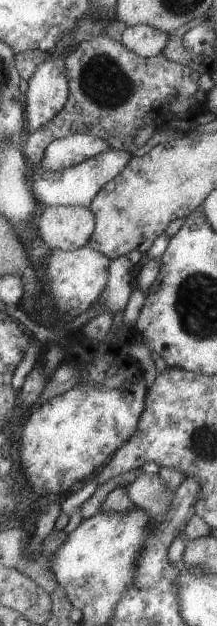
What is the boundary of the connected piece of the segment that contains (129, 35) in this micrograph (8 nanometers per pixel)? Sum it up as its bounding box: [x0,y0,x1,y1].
[120,25,169,59]

